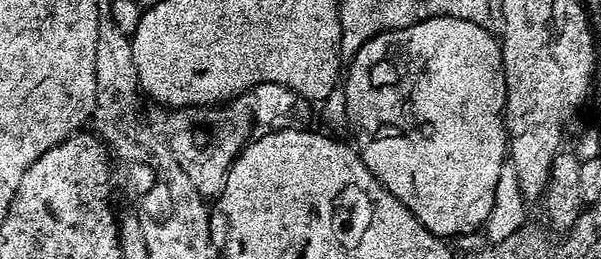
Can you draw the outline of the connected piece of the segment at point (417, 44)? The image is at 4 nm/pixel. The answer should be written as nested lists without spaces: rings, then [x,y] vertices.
[[[434,17],[421,23],[413,23],[404,29],[391,29],[369,39],[369,43],[365,43],[361,51],[357,51],[357,55],[350,58],[351,70],[348,73],[346,70],[345,73],[347,120],[350,128],[355,128],[354,144],[365,167],[428,231],[440,239],[452,239],[451,237],[457,236],[458,233],[473,232],[478,225],[479,228],[486,226],[487,216],[491,213],[497,191],[497,179],[501,179],[501,171],[509,157],[505,124],[507,84],[503,70],[503,50],[496,34],[494,37],[489,30],[487,25],[478,25],[456,17]]]

